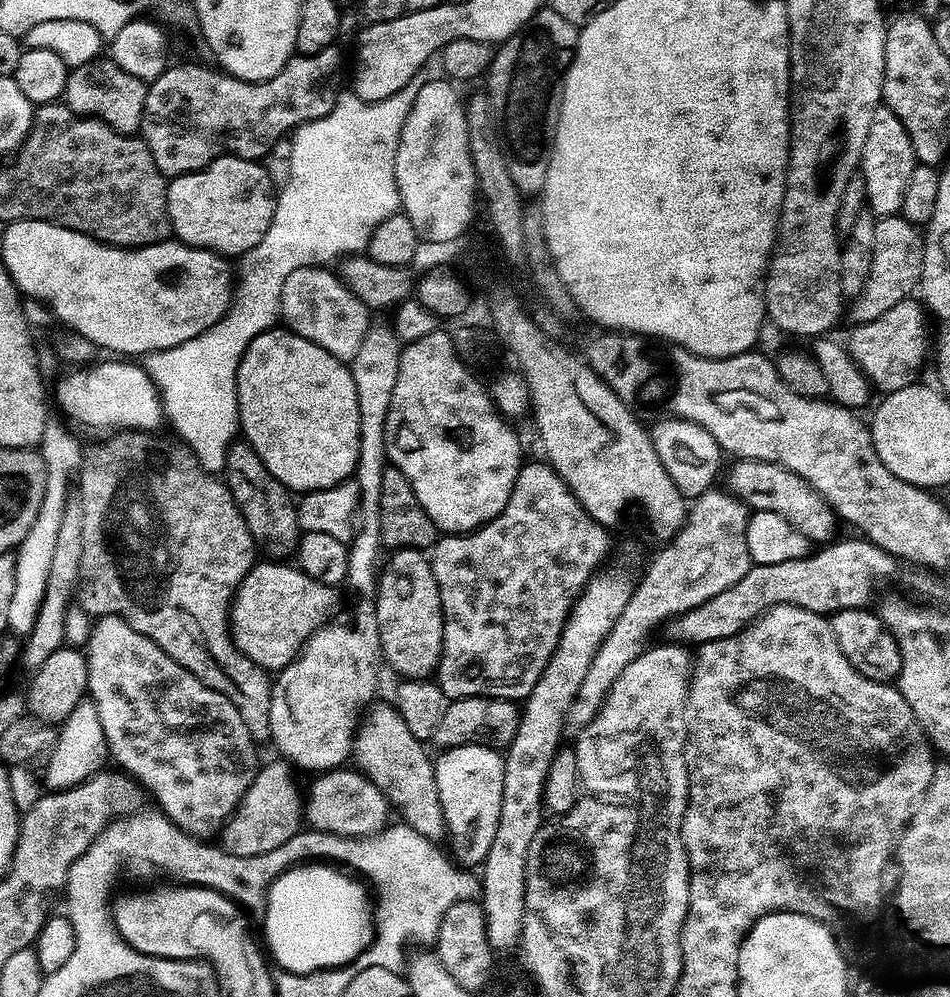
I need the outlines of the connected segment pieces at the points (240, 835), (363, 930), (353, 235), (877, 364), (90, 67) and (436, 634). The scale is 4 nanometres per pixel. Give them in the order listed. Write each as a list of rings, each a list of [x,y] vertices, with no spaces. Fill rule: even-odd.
[[[275,758],[257,771],[254,782],[244,792],[240,805],[225,821],[218,833],[219,847],[235,856],[268,856],[301,831],[302,788],[292,777],[293,765],[283,758]]]
[[[326,862],[294,864],[276,875],[268,886],[262,925],[262,931],[266,934],[264,944],[269,948],[267,948],[269,955],[273,956],[271,956],[273,963],[286,970],[300,969],[302,973],[355,963],[364,944],[368,942],[369,927],[373,925],[371,917],[368,917],[370,910],[364,893],[365,885]]]
[[[411,85],[403,86],[384,101],[363,101],[356,95],[344,94],[336,101],[330,114],[301,124],[291,133],[292,157],[288,160],[288,181],[284,189],[279,189],[270,230],[266,230],[258,246],[239,257],[238,287],[234,292],[232,307],[213,328],[207,328],[200,336],[190,338],[190,342],[182,342],[161,352],[147,353],[142,367],[156,383],[167,423],[168,420],[172,423],[173,430],[185,440],[181,441],[195,456],[196,463],[207,472],[224,472],[228,445],[238,436],[238,366],[250,342],[254,342],[258,334],[277,327],[281,319],[282,286],[286,286],[288,275],[294,270],[328,266],[331,260],[339,261],[363,253],[378,226],[382,226],[386,218],[401,211],[400,181],[394,174],[394,158],[400,153],[402,126],[407,122],[410,106],[416,104],[417,98],[418,92]]]
[[[909,298],[898,302],[898,306],[890,306],[890,310],[882,314],[882,318],[874,318],[874,322],[855,325],[851,329],[853,332],[848,336],[848,344],[846,343],[848,355],[860,367],[869,385],[876,390],[881,388],[881,393],[887,394],[917,383],[916,371],[924,364],[924,316],[926,320],[926,312],[917,301],[917,305],[914,301],[915,299]]]
[[[97,58],[69,71],[62,100],[68,105],[69,110],[77,116],[91,116],[106,122],[114,130],[136,134],[140,132],[142,110],[146,106],[147,93],[148,84],[145,81],[134,78],[134,74],[126,74],[126,70],[122,70],[122,66],[118,66],[110,58]]]
[[[398,548],[378,572],[374,619],[380,635],[382,660],[405,680],[423,680],[435,673],[442,654],[444,615],[432,561],[419,548]]]

